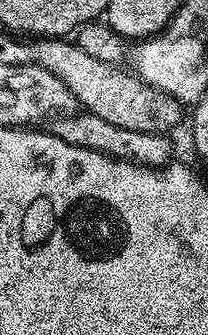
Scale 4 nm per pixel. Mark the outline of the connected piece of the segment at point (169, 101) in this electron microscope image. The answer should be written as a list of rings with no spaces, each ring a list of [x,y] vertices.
[[[37,37],[31,43],[32,62],[46,72],[58,76],[74,92],[81,107],[87,113],[106,120],[106,124],[121,126],[134,132],[150,132],[167,135],[180,121],[185,121],[185,107],[171,94],[156,90],[141,82],[135,73],[119,70],[119,65],[102,60],[94,60],[94,56],[82,52],[75,41],[64,38]]]

